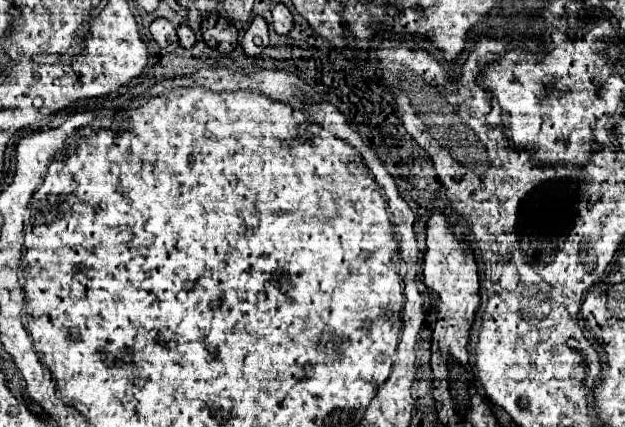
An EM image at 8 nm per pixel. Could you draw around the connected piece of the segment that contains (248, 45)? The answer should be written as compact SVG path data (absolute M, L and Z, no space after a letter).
M254 16L242 38L242 48L246 56L258 56L264 46L268 46L268 24L262 16Z

